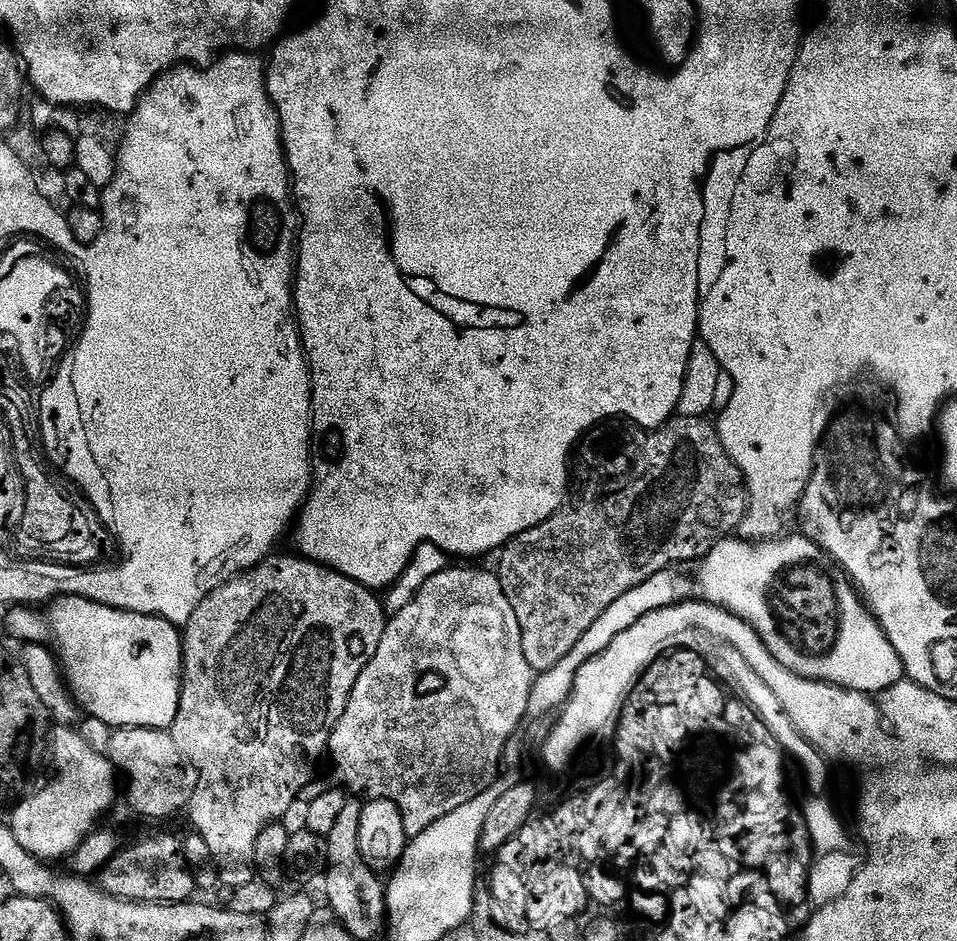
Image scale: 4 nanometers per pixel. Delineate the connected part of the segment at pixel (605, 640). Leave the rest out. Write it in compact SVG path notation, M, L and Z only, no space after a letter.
M671 571L659 572L654 578L644 582L642 586L624 594L618 602L614 602L614 606L610 606L610 610L606 610L606 614L602 614L602 618L598 618L598 622L594 622L594 626L590 626L590 630L586 630L586 634L578 640L578 646L554 670L539 673L532 682L529 713L533 717L544 716L547 712L554 711L553 713L555 713L557 710L563 709L572 696L572 687L576 681L578 670L585 662L603 654L610 646L610 642L614 642L614 638L618 638L618 634L622 634L630 626L634 626L634 622L638 622L643 616L649 616L659 608L670 608L677 602L687 601L689 599L687 582L672 575Z

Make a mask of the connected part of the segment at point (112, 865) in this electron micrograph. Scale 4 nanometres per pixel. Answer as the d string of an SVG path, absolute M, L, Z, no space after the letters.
M148 836L145 840L138 841L133 848L125 847L119 855L112 859L111 862L100 871L98 874L98 887L100 887L103 892L110 894L114 898L118 898L119 900L133 900L136 904L182 904L191 901L193 899L192 892L195 893L197 891L196 877L193 869L188 867L181 841L179 839L175 840L172 836Z

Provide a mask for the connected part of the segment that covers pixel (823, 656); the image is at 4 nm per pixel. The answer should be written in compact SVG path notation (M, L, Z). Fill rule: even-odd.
M803 534L795 535L785 535L783 538L763 542L749 542L743 538L725 538L721 540L719 544L716 544L708 551L707 556L699 561L698 567L700 569L696 572L696 592L700 596L697 597L709 606L723 608L726 612L734 613L739 620L745 620L756 631L758 638L764 643L771 656L782 667L792 672L793 675L800 676L803 680L816 680L819 684L833 684L836 688L848 688L851 692L879 694L885 692L890 686L894 686L899 680L905 679L902 662L894 648L890 646L886 634L875 618L872 617L872 613L866 610L857 589L844 578L840 578L840 581L836 584L835 578L828 573L829 561L826 559L825 552L813 540L807 540Z

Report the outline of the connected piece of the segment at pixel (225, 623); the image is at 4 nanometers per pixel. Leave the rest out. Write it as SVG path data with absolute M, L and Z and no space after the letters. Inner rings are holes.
M273 554L263 563L251 568L249 572L233 576L221 588L215 588L202 602L202 606L198 606L198 610L194 610L190 622L183 625L184 667L182 669L180 706L170 731L174 742L178 742L185 757L194 765L194 783L192 795L189 796L186 805L186 813L188 812L193 826L196 827L193 829L203 836L206 843L214 850L215 859L222 869L218 876L221 885L238 889L254 879L252 851L256 845L258 834L262 834L262 830L266 830L268 824L283 821L285 819L283 816L291 810L292 803L295 805L299 801L303 788L317 779L316 767L319 766L323 756L325 759L332 731L335 730L337 722L340 721L346 710L348 699L362 670L366 670L370 658L374 658L374 654L378 654L378 642L382 642L382 634L388 625L389 617L386 615L385 605L382 603L381 597L379 600L376 596L379 595L373 589L346 578L332 568L317 564L315 560L309 560L299 554L293 554L293 556Z

